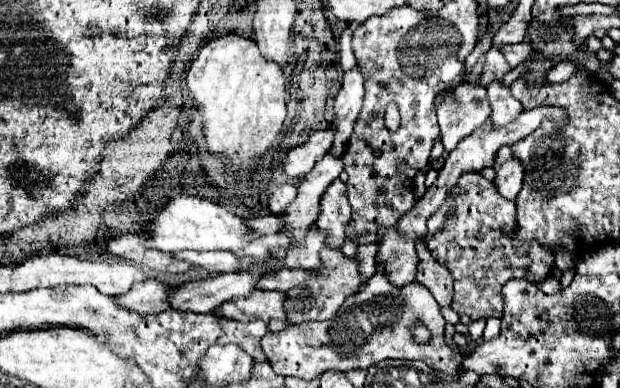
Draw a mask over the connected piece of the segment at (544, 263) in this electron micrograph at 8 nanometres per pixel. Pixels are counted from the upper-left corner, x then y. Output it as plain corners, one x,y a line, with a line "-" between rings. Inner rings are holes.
466,172
446,202
428,218
426,246
430,254
454,278
452,310
472,320
502,316
502,284
512,278
530,282
546,280
554,266
554,252
540,244
518,244
512,238
516,224
516,204
498,196
494,184
480,174

